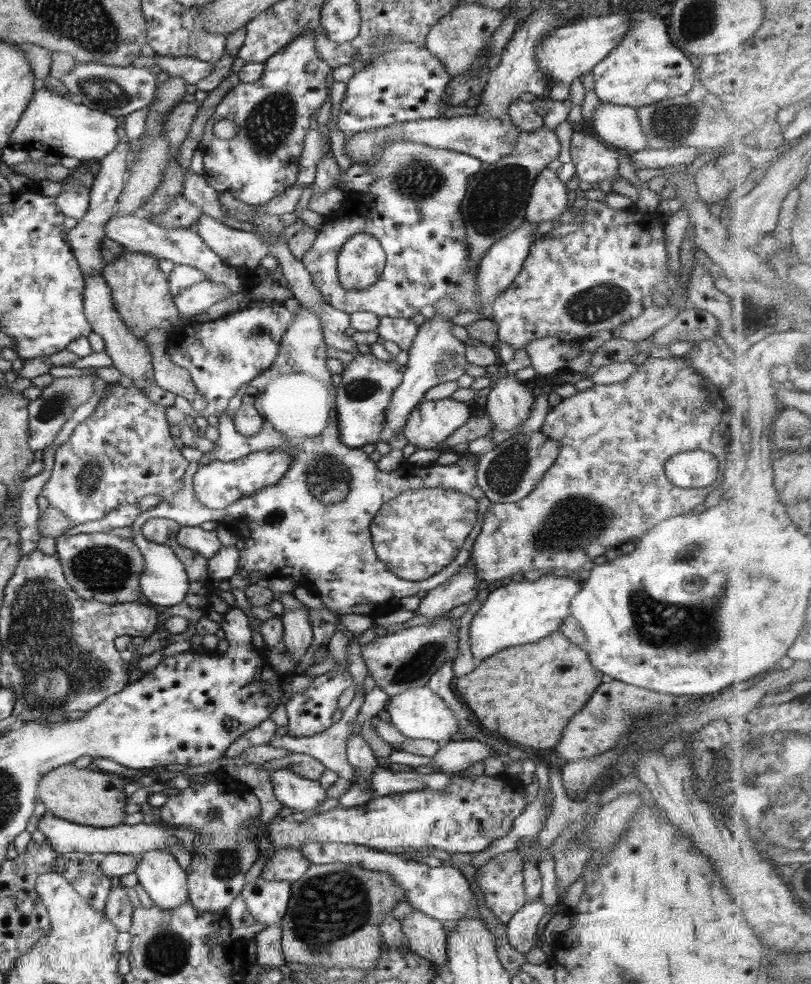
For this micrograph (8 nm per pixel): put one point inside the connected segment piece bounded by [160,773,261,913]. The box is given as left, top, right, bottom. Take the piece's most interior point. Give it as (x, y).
(217, 812)

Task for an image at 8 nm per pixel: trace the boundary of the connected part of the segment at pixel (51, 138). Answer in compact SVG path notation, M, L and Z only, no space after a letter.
M36 90L9 139L9 146L26 152L42 150L54 156L72 156L80 161L100 160L116 149L121 140L120 119L74 103L56 92Z

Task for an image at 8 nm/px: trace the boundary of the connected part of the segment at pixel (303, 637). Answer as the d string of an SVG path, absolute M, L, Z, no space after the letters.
M302 606L294 610L286 610L281 615L283 623L283 638L286 643L286 651L294 657L301 659L308 651L308 645L312 643L312 626L308 621L309 608Z

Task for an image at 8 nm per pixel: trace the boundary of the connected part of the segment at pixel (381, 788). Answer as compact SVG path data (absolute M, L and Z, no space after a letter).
M379 765L370 776L376 796L395 795L417 790L440 790L450 783L450 775L432 772L430 774L417 771L391 771L387 766Z

